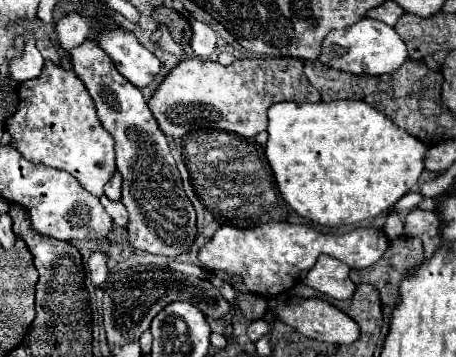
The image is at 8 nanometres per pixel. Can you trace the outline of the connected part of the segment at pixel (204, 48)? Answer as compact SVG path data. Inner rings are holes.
M191 19L191 29L193 29L191 47L193 47L195 55L199 55L201 59L207 59L215 51L215 43L217 43L215 31L197 19Z

